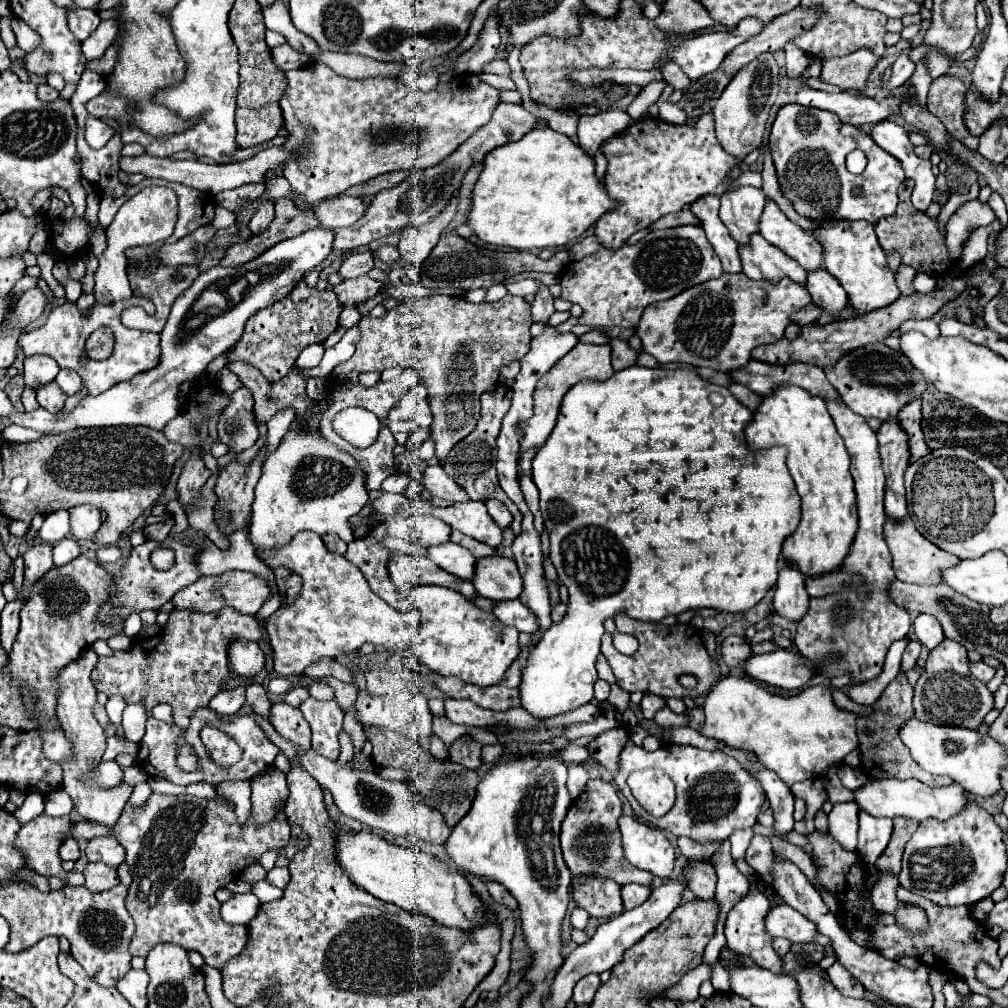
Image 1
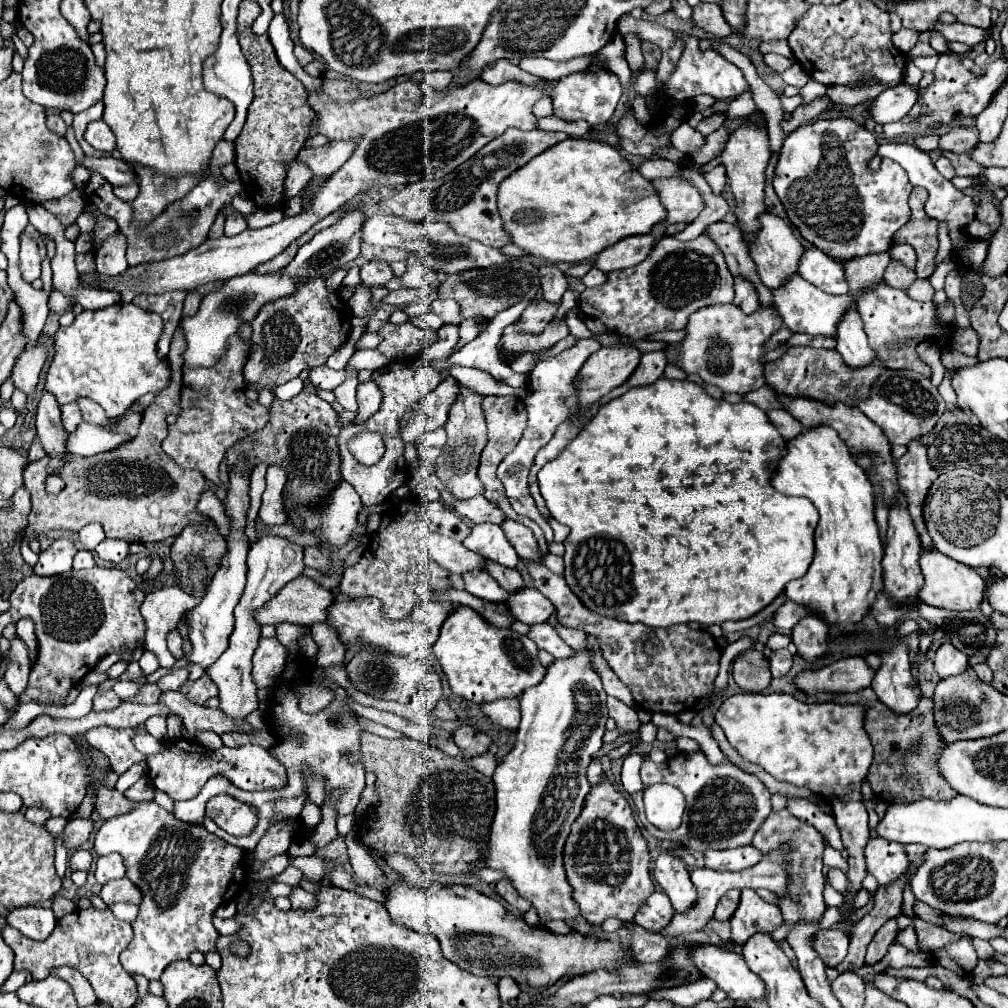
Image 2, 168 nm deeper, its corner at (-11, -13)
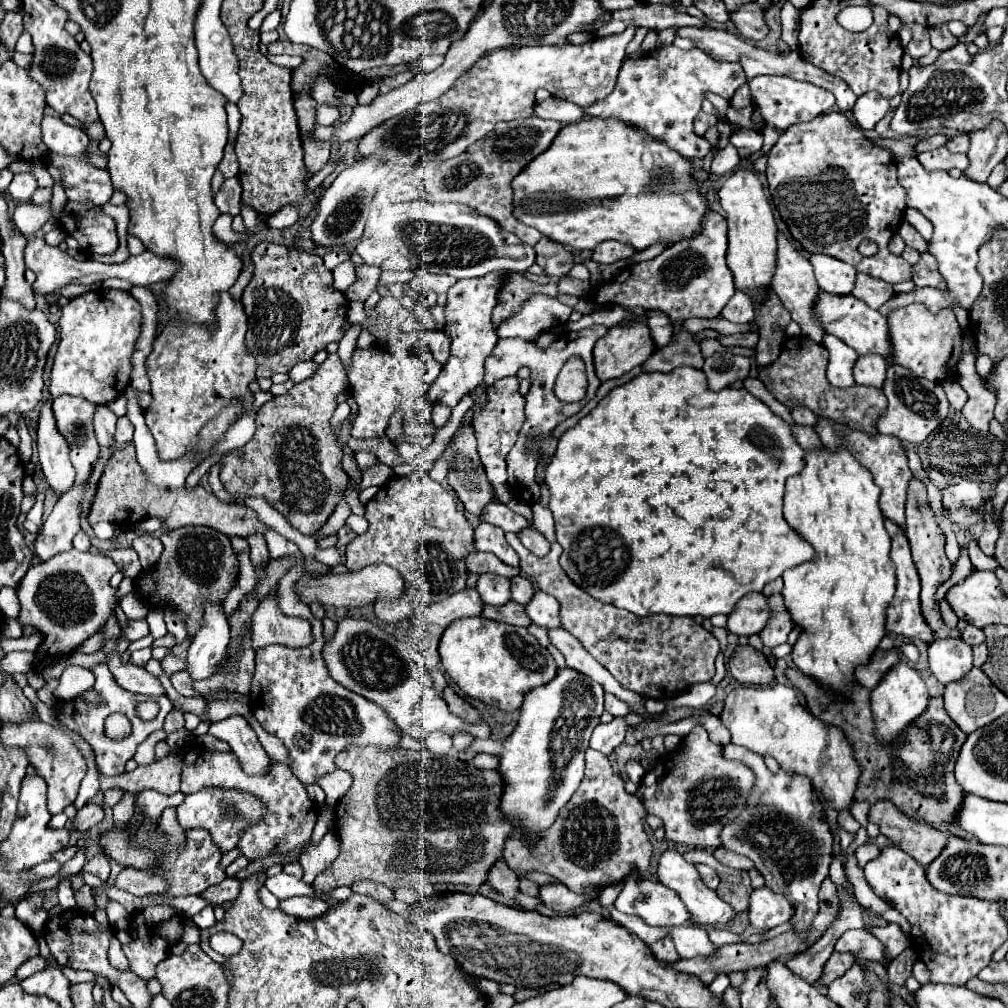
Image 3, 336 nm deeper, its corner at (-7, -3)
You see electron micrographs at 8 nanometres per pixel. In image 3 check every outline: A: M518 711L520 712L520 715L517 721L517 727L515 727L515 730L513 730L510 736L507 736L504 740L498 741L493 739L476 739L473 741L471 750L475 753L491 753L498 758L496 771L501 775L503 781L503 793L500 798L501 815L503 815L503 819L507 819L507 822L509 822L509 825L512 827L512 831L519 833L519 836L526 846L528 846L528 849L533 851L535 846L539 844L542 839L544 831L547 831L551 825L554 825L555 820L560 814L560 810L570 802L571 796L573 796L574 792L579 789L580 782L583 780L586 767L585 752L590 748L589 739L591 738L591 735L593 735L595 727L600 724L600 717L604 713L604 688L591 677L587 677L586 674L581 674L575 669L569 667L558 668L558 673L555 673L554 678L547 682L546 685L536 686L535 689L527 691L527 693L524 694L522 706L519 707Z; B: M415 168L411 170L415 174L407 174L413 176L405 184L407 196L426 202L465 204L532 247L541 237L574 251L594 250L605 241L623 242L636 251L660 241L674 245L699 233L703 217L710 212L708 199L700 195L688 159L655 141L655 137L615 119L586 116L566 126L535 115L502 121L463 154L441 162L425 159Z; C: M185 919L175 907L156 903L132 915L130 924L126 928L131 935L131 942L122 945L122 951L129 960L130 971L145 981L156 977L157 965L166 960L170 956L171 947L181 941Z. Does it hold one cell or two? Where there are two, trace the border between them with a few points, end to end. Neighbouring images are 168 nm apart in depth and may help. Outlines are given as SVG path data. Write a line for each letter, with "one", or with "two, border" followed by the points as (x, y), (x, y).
A: one
B: two, border (562, 126), (550, 144), (510, 182), (512, 214), (526, 225), (534, 227), (542, 236)
C: one

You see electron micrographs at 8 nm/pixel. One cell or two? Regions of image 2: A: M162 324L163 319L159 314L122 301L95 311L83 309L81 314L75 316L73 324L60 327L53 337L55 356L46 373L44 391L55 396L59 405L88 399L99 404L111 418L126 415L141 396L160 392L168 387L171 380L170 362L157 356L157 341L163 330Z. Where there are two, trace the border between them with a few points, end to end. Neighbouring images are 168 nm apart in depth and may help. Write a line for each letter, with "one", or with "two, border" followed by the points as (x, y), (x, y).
A: one

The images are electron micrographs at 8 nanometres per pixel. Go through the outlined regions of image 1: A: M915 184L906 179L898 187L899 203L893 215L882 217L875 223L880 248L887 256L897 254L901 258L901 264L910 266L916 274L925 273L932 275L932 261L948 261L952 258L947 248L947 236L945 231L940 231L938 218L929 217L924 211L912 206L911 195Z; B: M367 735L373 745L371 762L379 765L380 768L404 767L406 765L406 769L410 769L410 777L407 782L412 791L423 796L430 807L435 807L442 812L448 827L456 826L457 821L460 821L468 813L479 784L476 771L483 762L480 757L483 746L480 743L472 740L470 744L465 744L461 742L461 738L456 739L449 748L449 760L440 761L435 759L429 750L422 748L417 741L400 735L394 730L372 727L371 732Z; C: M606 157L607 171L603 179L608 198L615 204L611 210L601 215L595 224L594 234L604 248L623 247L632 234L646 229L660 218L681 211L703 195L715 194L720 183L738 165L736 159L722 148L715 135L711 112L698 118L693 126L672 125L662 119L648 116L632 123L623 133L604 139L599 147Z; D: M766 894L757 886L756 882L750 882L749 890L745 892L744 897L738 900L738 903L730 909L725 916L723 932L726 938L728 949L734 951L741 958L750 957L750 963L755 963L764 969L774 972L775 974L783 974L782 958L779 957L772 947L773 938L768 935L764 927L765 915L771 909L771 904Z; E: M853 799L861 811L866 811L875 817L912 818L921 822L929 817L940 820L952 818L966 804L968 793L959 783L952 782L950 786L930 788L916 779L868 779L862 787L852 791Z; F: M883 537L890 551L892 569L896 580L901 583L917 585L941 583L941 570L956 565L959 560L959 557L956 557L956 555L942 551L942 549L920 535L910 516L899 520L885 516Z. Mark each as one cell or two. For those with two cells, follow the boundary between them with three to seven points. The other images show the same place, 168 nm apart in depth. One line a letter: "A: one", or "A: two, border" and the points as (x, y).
A: one
B: two, border (449, 760), (472, 768), (475, 771)
C: one
D: one
E: one
F: one

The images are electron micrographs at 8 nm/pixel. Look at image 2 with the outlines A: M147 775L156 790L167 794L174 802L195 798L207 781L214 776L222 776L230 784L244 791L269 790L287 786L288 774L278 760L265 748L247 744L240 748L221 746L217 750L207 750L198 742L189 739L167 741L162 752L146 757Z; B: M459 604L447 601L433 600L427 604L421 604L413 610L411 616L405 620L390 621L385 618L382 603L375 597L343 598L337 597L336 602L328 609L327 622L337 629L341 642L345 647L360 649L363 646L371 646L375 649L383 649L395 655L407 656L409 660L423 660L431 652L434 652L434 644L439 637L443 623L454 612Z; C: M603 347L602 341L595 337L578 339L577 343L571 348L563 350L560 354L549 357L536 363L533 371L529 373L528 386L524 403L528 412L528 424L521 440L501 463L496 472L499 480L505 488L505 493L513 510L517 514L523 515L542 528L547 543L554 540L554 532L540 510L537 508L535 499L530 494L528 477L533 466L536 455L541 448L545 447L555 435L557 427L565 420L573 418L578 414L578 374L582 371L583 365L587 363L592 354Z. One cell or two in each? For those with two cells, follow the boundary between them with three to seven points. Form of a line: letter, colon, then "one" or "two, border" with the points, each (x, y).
A: one
B: one
C: one

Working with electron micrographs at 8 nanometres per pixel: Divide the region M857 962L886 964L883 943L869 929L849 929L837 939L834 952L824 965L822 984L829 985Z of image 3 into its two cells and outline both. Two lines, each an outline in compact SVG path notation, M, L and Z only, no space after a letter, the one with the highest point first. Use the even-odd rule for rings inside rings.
M849 929L842 934L834 945L836 952L851 952L857 962L864 964L877 962L886 964L883 943L869 929Z
M834 951L827 962L825 962L821 977L822 984L829 985L839 976L843 976L856 963L856 956L853 953Z

